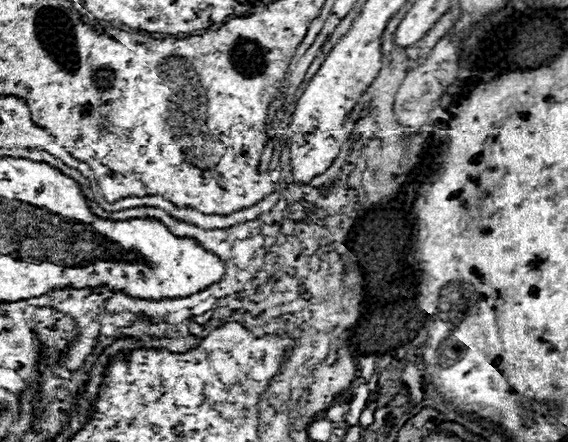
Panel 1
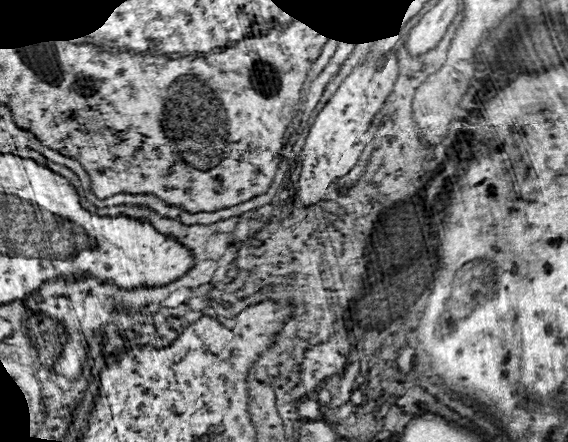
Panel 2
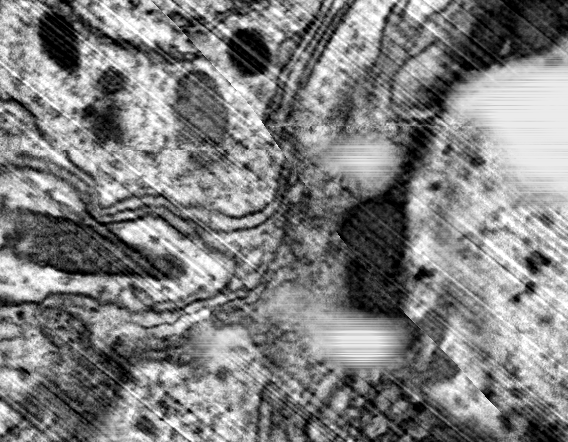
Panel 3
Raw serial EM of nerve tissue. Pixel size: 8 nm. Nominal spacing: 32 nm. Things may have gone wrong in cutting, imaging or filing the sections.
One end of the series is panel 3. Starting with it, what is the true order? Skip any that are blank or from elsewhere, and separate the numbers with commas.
3, 1, 2

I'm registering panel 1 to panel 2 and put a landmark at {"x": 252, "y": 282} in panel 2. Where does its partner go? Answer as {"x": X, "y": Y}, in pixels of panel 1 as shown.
{"x": 279, "y": 290}

